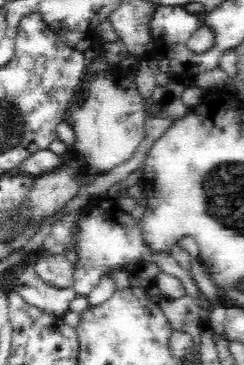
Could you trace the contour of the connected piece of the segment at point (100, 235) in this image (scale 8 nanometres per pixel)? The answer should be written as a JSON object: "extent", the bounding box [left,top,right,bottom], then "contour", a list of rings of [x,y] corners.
{"extent":[72,201,202,302],"contour":[[[109,201],[102,208],[99,206],[94,207],[91,213],[79,223],[79,233],[75,236],[76,246],[79,248],[77,250],[79,260],[74,267],[74,284],[72,288],[75,290],[76,295],[89,295],[89,292],[99,284],[103,277],[109,277],[113,271],[123,271],[124,265],[129,262],[137,265],[137,263],[134,263],[136,259],[139,259],[140,265],[141,261],[142,265],[149,261],[149,263],[157,264],[161,271],[168,272],[168,275],[176,276],[183,284],[186,294],[193,297],[196,302],[199,295],[202,295],[191,273],[179,266],[169,252],[163,251],[155,254],[146,249],[136,219],[125,210],[122,210],[115,201]]]}

